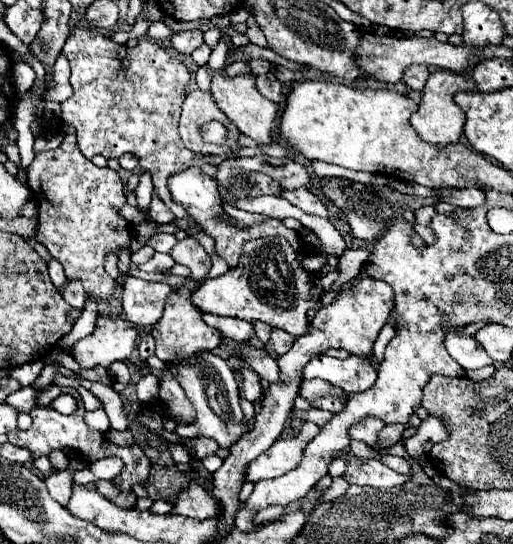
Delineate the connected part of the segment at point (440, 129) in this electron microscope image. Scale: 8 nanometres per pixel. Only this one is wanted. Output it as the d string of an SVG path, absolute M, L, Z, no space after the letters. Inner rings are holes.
M453 71L431 73L427 79L427 85L423 89L419 109L411 115L411 127L417 131L417 135L423 141L437 145L437 147L447 147L447 145L459 143L459 139L463 135L465 115L463 115L463 109L459 109L459 105L455 105L453 97L461 91L473 91L473 89L475 89L475 81L469 77L461 77L459 73L453 73Z

